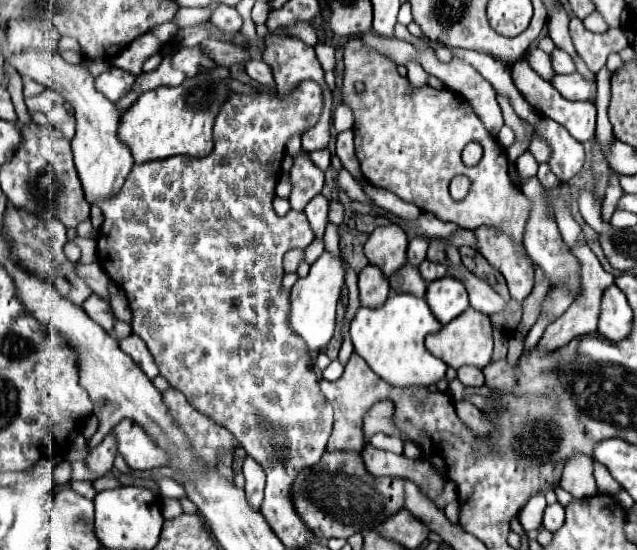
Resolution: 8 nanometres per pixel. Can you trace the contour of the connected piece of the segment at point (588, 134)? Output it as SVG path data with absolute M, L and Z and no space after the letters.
M520 60L512 66L512 80L516 84L516 88L522 92L522 96L546 118L556 120L558 124L562 124L578 142L586 142L590 138L594 138L594 128L596 128L596 108L590 102L570 102L566 98L562 98L562 94L558 90L552 88L550 82L542 80L528 64L526 60Z

